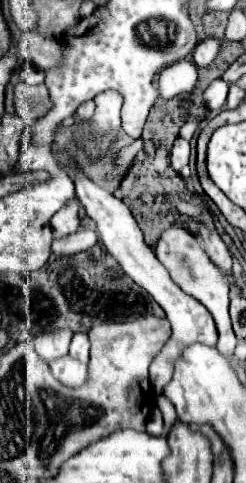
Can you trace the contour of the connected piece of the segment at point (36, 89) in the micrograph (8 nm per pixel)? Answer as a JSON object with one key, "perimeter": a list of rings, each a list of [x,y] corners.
{"perimeter":[[[18,83],[16,85],[16,113],[26,121],[38,121],[52,109],[52,101],[48,97],[46,85],[28,85]]]}

